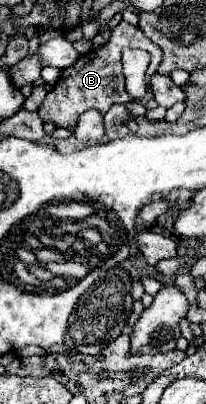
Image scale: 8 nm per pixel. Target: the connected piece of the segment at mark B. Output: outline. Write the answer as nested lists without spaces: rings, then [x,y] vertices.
[[[120,21],[112,29],[112,37],[106,45],[92,49],[90,53],[82,55],[74,65],[66,67],[60,75],[60,81],[54,85],[54,89],[46,95],[42,101],[38,113],[44,121],[54,121],[58,127],[68,127],[74,129],[78,123],[78,117],[88,111],[88,109],[98,109],[100,113],[106,113],[114,103],[128,103],[132,97],[124,89],[124,73],[122,73],[122,49],[124,47],[138,47],[138,49],[148,49],[152,55],[150,67],[148,67],[148,77],[156,73],[160,61],[162,61],[162,51],[152,45],[152,41],[140,31],[140,27],[134,27],[126,21]]]

